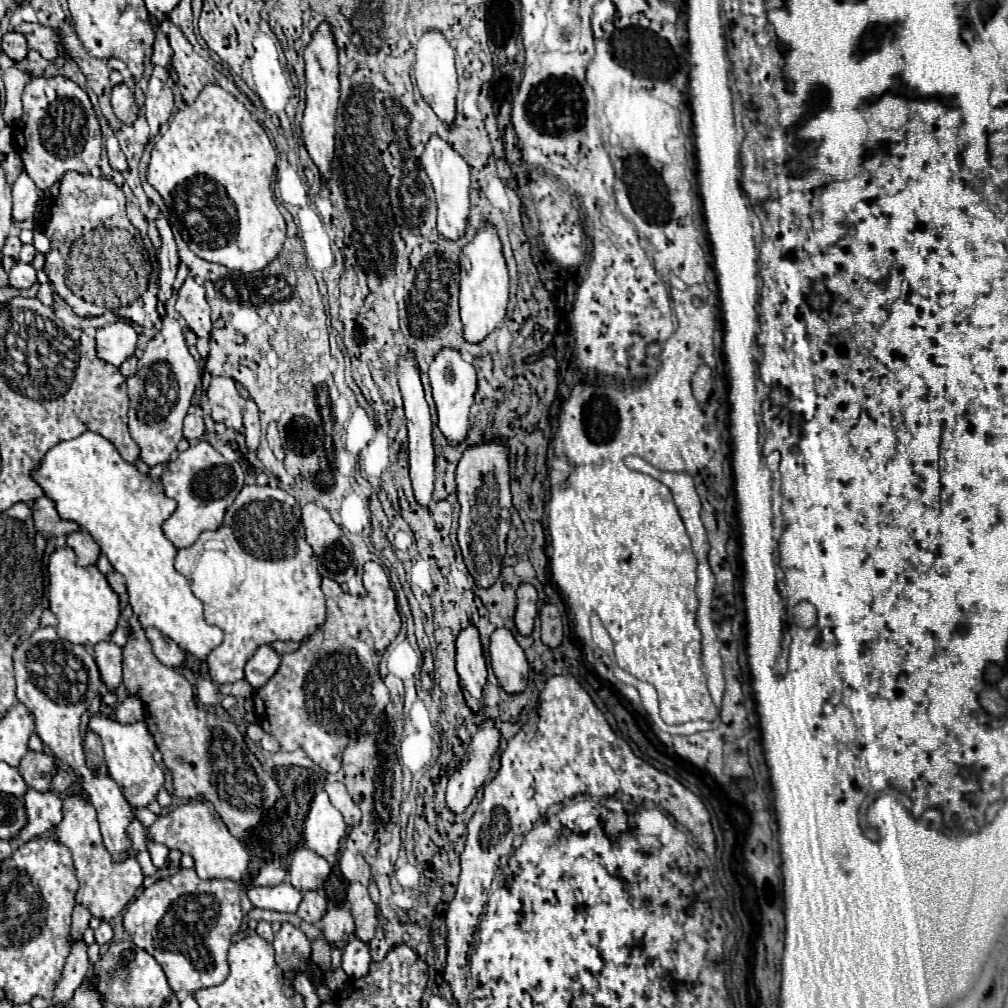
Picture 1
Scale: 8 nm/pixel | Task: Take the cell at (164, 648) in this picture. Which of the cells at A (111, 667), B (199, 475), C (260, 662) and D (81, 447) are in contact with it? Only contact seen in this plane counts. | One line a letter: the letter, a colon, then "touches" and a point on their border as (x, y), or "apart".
A: apart
B: apart
C: apart
D: touches (167, 637)

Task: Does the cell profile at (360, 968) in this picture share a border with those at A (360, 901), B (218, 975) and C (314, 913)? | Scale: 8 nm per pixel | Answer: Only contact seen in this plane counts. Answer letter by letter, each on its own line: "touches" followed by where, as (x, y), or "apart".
A: touches (360, 939)
B: apart
C: apart

